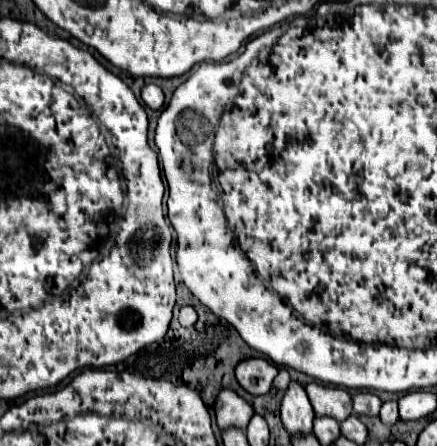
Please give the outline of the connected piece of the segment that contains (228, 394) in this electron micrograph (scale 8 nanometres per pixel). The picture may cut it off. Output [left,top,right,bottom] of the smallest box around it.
[214,389,254,429]

